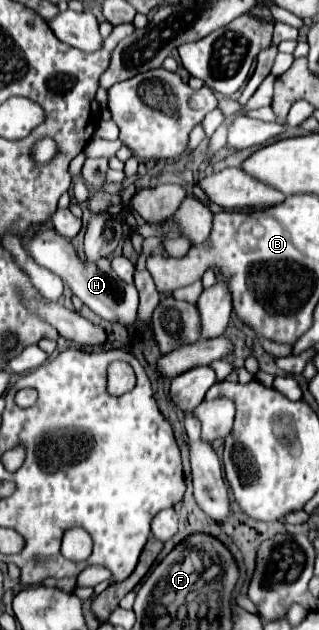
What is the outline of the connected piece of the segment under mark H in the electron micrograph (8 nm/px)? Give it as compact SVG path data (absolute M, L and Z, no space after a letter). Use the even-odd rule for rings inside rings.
M39 228L39 234L35 234L33 238L27 238L27 248L33 256L33 260L55 272L57 276L61 276L63 282L69 284L71 292L85 304L89 306L97 316L101 316L107 322L119 322L123 326L133 326L135 318L137 318L137 306L139 306L139 296L137 296L137 288L133 284L125 284L123 280L119 280L119 276L111 270L111 260L99 260L89 264L87 260L81 260L75 252L75 248L71 246L69 240L61 238L61 234L57 234L51 228Z

